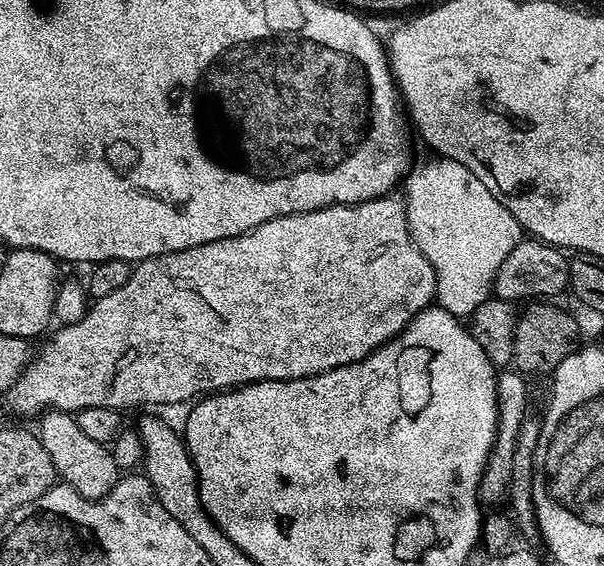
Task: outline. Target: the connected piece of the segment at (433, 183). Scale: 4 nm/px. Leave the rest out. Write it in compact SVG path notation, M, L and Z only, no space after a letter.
M437 157L436 162L420 162L409 169L406 179L403 181L402 190L406 195L408 207L408 231L412 242L430 260L430 264L436 273L436 302L446 312L457 316L471 316L483 302L489 301L492 294L492 282L496 279L496 273L502 268L502 262L506 256L522 240L522 231L518 220L470 172L470 168L462 168L452 158Z

